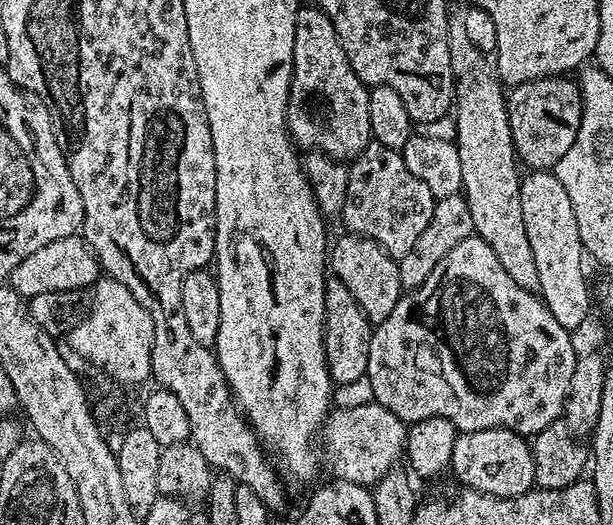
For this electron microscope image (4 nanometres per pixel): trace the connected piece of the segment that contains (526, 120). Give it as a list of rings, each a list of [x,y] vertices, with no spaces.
[[[564,75],[539,77],[511,86],[507,94],[510,135],[521,166],[532,171],[552,171],[570,150],[582,123],[583,99],[579,84]]]

